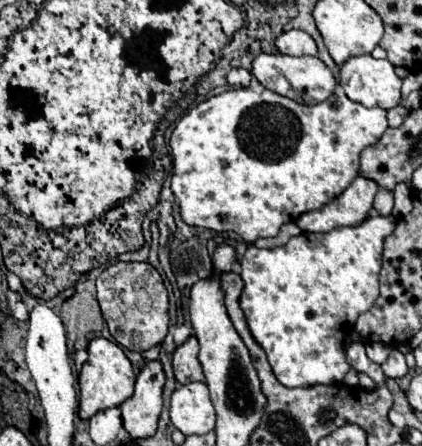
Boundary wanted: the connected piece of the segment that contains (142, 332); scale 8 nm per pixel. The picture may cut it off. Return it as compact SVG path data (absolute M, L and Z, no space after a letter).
M114 263L98 279L98 301L114 341L130 351L146 351L160 345L168 333L168 293L160 273L150 263Z

